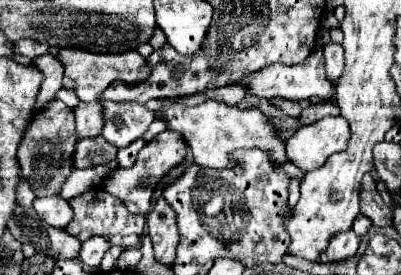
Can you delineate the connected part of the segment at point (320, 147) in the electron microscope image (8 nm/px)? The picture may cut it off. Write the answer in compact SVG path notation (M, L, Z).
M323 117L301 127L287 141L287 157L303 173L319 167L329 155L343 151L349 141L347 121L339 117Z

